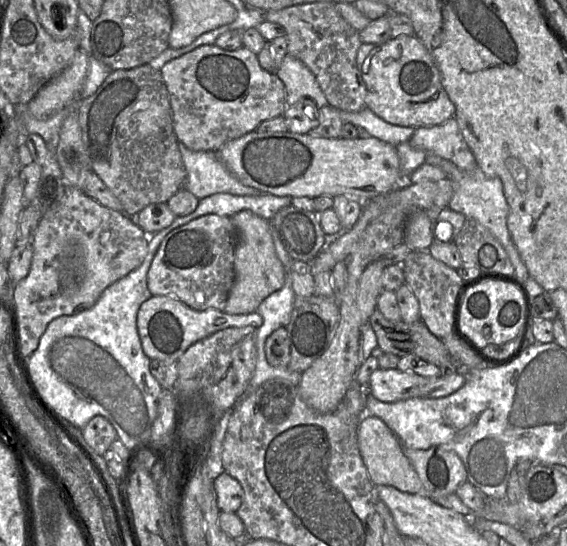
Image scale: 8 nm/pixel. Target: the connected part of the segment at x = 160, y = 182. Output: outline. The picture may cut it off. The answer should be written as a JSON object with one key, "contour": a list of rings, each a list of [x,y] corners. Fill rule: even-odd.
{"contour":[[[148,64],[114,70],[95,93],[78,103],[78,118],[82,141],[94,172],[121,202],[124,213],[135,217],[151,204],[167,203],[179,190],[184,189],[186,169],[173,130],[169,93],[161,71]]]}

